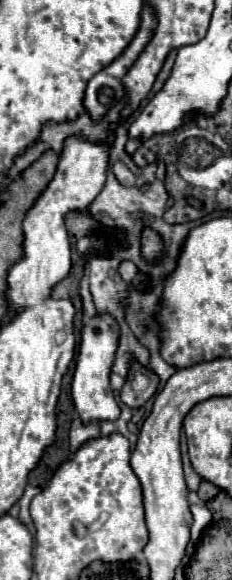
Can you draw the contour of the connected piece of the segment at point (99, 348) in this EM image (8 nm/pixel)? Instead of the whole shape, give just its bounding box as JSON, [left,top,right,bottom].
[71,314,119,424]

